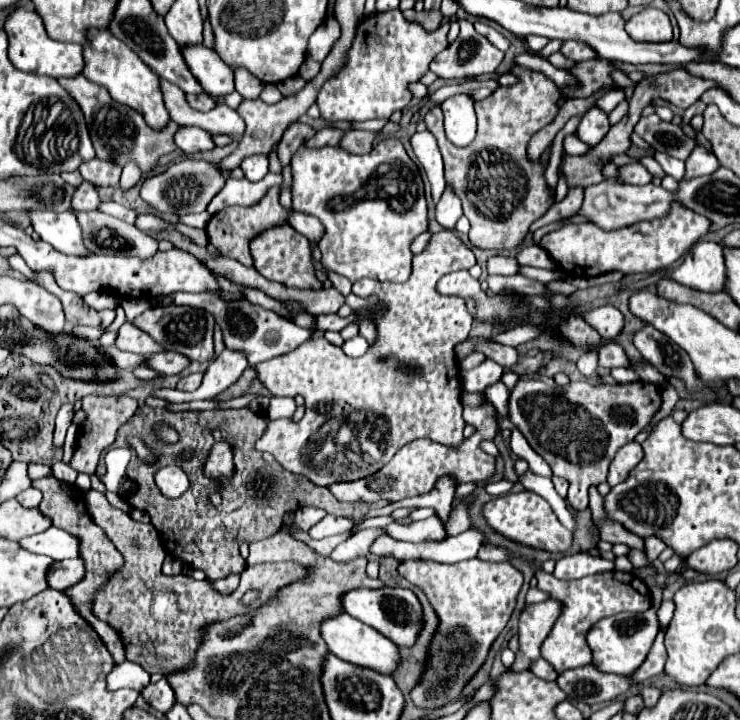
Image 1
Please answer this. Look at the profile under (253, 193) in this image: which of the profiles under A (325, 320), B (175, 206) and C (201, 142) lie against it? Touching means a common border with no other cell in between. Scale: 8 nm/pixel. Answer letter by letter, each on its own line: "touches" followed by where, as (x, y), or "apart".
A: apart
B: touches (220, 191)
C: apart

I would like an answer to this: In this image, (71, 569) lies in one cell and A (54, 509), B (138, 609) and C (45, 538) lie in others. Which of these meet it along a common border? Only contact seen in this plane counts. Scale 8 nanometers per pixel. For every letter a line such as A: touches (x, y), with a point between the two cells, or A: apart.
A: touches (82, 577)
B: apart
C: touches (67, 558)

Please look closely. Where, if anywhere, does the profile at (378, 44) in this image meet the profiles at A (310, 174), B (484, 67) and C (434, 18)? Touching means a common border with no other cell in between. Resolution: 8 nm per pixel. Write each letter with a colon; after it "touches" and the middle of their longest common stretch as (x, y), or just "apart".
A: apart
B: touches (435, 56)
C: touches (420, 24)

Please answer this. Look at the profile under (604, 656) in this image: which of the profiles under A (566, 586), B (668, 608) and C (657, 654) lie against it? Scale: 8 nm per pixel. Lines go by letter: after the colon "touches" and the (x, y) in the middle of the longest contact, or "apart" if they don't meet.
A: touches (604, 617)
B: touches (657, 618)
C: touches (648, 653)

